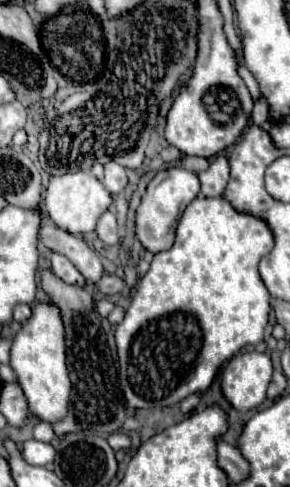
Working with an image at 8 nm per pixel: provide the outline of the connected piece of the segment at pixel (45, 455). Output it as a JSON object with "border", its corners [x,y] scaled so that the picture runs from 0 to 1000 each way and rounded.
{"border":[[[97,903],[76,924],[83,924],[83,945],[110,957],[152,957],[152,953],[179,949],[193,936],[179,912],[131,908],[131,903]]]}

